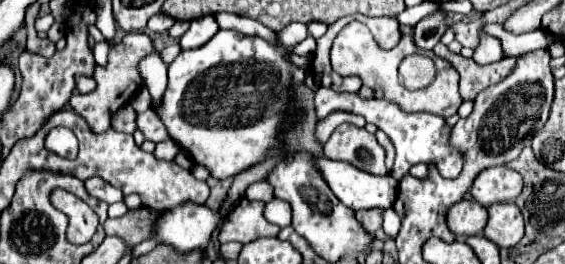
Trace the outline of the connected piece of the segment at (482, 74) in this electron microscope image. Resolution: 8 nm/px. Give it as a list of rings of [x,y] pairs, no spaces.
[[[441,42],[433,48],[433,52],[441,59],[449,61],[457,69],[457,73],[461,75],[459,93],[465,101],[473,101],[485,87],[495,85],[501,79],[505,79],[505,75],[509,75],[511,69],[519,61],[519,57],[505,57],[505,59],[491,63],[491,65],[477,65],[473,59],[465,59],[461,55],[449,53],[447,46]]]

